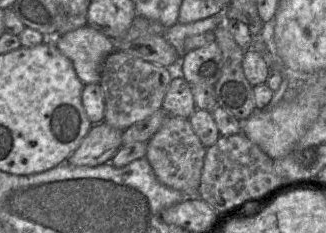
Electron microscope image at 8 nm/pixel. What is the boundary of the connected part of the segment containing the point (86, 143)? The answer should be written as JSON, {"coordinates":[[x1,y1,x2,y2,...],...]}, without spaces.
{"coordinates":[[102,122,92,125,67,163,74,166,99,166,110,163,122,147,122,130]]}

